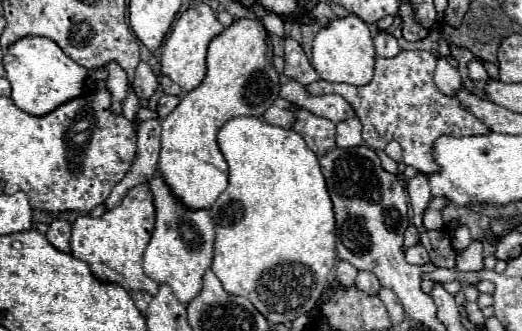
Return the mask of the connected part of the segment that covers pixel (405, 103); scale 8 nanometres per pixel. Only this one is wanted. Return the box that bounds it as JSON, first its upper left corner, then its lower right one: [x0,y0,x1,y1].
[307,50,491,174]

